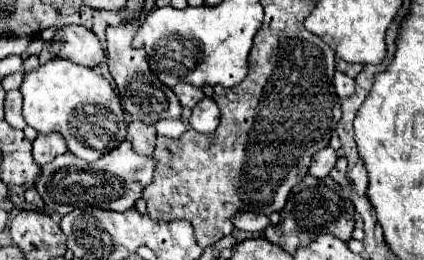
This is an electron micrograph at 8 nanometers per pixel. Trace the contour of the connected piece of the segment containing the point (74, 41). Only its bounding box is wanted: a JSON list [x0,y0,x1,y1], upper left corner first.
[38,26,104,68]

